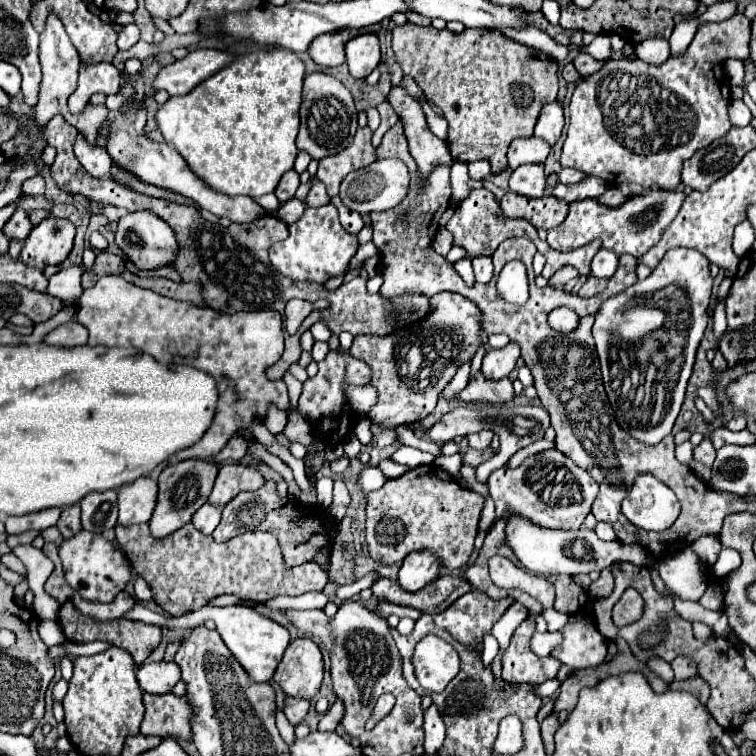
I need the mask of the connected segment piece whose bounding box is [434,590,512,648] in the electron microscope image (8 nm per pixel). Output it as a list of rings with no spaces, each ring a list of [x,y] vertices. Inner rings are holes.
[[[470,590],[470,592],[466,592],[464,596],[460,596],[450,608],[446,608],[446,610],[440,612],[440,614],[436,614],[436,616],[434,616],[434,622],[436,622],[436,626],[440,626],[440,628],[444,628],[446,632],[450,632],[450,636],[452,636],[454,640],[466,642],[468,646],[480,644],[480,648],[482,648],[482,636],[484,636],[486,632],[490,632],[492,624],[500,618],[500,614],[502,614],[510,604],[512,604],[512,598],[492,600],[492,598],[488,598],[486,594],[482,594],[482,592],[478,592],[478,590]]]

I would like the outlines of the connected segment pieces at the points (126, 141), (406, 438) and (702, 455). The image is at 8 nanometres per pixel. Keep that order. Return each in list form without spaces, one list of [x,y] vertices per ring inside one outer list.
[[[138,102],[136,106],[128,106],[128,110],[124,110],[114,122],[110,122],[110,136],[108,136],[106,150],[110,152],[110,156],[114,158],[116,164],[132,170],[144,182],[150,182],[150,184],[156,184],[156,186],[162,186],[162,188],[170,188],[178,194],[184,194],[184,196],[196,200],[198,206],[210,210],[218,218],[226,216],[232,222],[248,224],[248,222],[254,222],[260,214],[264,214],[264,208],[250,196],[226,198],[224,194],[218,194],[218,192],[210,190],[206,184],[200,182],[198,176],[194,176],[188,170],[184,158],[178,152],[172,152],[172,154],[160,152],[160,146],[144,136],[144,132],[142,132],[144,124],[146,124],[146,112],[142,110],[142,102]]]
[[[407,424],[399,425],[395,428],[395,432],[399,437],[399,441],[408,446],[418,448],[419,450],[430,452],[433,456],[440,456],[440,446],[433,441],[426,441],[418,438],[409,428]]]
[[[704,437],[702,442],[694,449],[693,456],[695,460],[711,468],[715,460],[716,450],[710,440]]]

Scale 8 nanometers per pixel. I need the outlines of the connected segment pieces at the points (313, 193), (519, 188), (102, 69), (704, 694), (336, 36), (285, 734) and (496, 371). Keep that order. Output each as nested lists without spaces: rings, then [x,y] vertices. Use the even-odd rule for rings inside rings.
[[[312,176],[310,178],[310,192],[306,196],[306,204],[308,206],[324,206],[328,202],[330,202],[330,198],[326,196],[322,180],[318,180],[318,176]]]
[[[542,164],[518,166],[510,176],[510,190],[528,198],[540,198],[544,195],[546,175]]]
[[[98,64],[98,66],[82,66],[78,88],[72,94],[74,104],[84,106],[92,94],[116,94],[120,88],[121,76],[119,70],[112,64]]]
[[[694,676],[694,678],[688,678],[688,680],[674,680],[670,684],[670,690],[686,690],[686,692],[692,692],[704,706],[708,704],[708,698],[710,698],[710,686],[700,678],[700,676]]]
[[[360,28],[360,30],[336,30],[334,34],[320,34],[318,38],[314,38],[314,42],[310,44],[310,58],[324,66],[324,68],[334,68],[340,66],[344,62],[344,46],[350,38],[354,38],[356,34],[362,32],[370,32],[370,28]]]
[[[278,700],[278,712],[276,712],[276,726],[278,726],[278,730],[280,730],[280,736],[284,738],[284,742],[290,746],[294,740],[296,740],[296,736],[294,736],[294,726],[286,720],[286,716],[284,716],[284,708],[282,708],[282,704],[284,704],[284,700]]]
[[[510,342],[506,348],[500,348],[500,350],[490,348],[482,362],[484,378],[488,380],[506,378],[516,368],[518,358],[520,358],[520,346],[516,342]]]

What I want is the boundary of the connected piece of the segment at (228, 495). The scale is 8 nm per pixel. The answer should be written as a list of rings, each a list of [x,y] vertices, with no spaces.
[[[224,464],[218,470],[214,488],[208,496],[208,504],[224,506],[242,490],[256,490],[264,484],[264,478],[256,468],[246,464]]]

